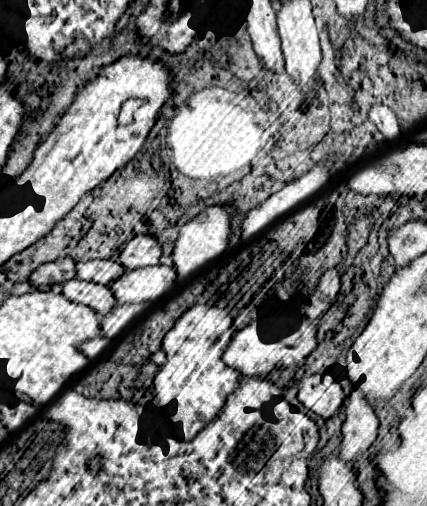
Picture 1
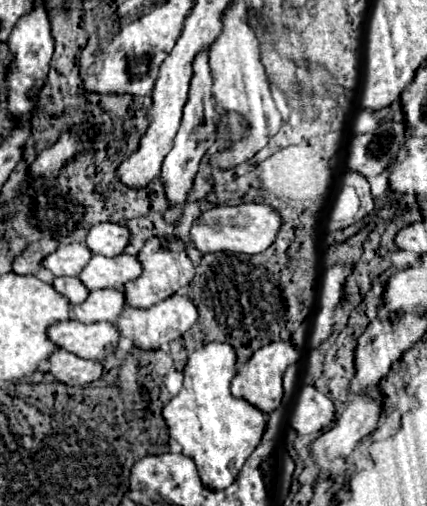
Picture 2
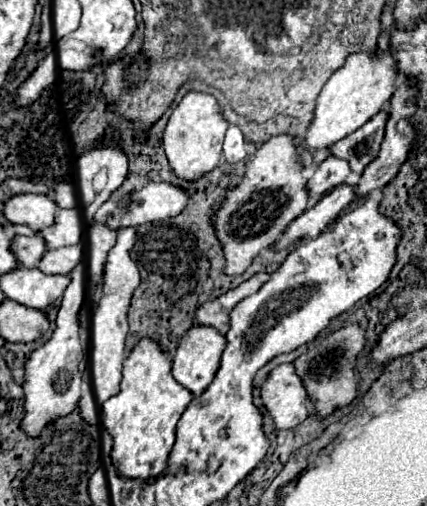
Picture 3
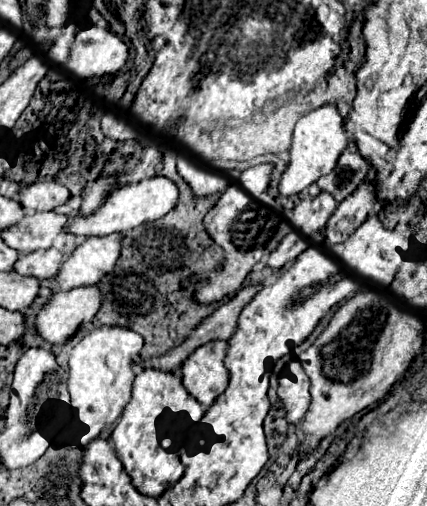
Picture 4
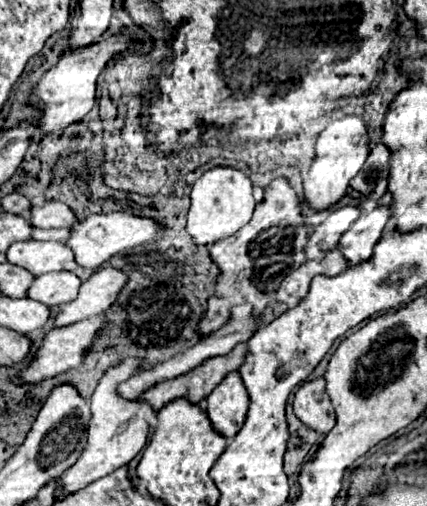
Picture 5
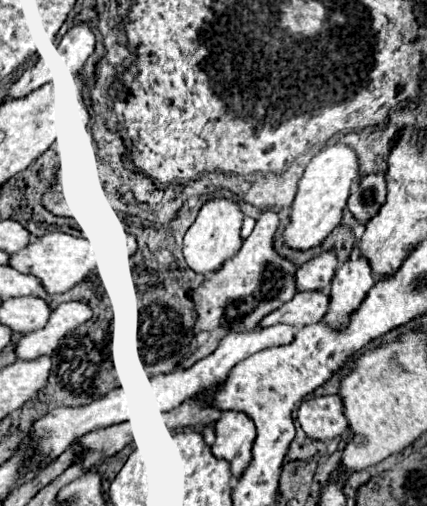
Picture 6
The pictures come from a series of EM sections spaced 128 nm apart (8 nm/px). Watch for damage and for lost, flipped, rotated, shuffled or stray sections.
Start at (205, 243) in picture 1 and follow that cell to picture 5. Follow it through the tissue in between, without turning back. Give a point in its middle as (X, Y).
(96, 295)

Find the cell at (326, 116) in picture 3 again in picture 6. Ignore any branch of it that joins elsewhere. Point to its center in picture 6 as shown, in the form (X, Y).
(323, 192)

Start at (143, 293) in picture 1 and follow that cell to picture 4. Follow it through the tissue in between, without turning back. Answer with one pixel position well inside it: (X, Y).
(36, 232)

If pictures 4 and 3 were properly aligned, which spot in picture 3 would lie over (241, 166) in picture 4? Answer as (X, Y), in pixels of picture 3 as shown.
(246, 146)

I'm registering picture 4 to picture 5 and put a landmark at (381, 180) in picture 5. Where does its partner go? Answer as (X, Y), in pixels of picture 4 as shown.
(342, 190)

